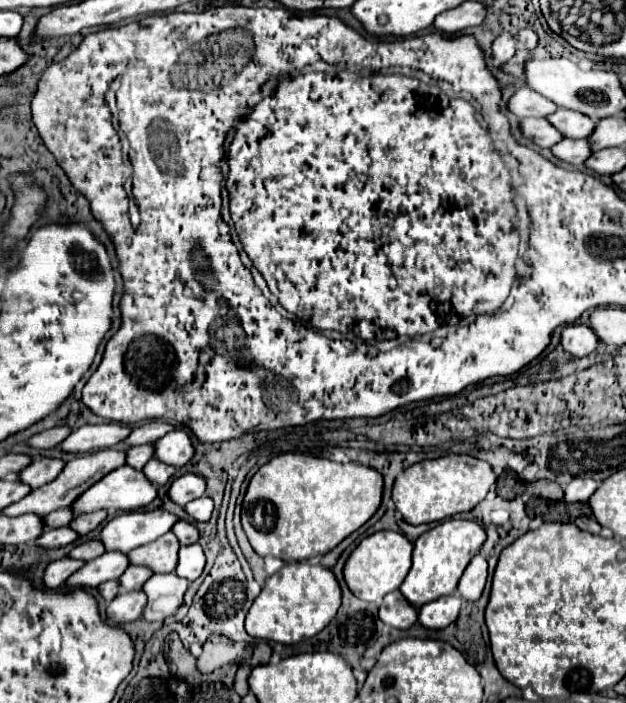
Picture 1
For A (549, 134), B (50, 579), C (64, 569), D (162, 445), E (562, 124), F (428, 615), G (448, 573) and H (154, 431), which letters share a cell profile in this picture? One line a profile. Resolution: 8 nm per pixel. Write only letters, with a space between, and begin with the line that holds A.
A
B C
D
E
F
G
H

